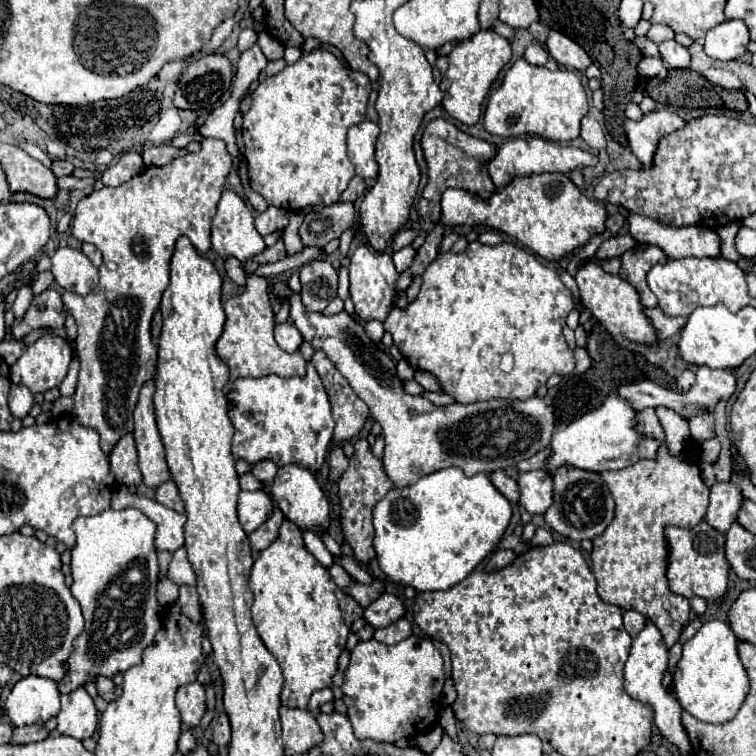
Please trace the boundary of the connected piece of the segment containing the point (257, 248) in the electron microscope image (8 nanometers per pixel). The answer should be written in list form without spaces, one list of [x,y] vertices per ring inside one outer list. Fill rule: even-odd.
[[[223,191],[221,203],[211,225],[211,243],[221,257],[237,257],[249,261],[267,245],[253,227],[253,213],[247,203],[233,191]]]

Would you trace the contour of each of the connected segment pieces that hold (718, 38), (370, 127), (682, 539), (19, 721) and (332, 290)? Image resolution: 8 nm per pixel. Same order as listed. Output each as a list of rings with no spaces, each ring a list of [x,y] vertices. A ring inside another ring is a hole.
[[[723,21],[721,25],[707,31],[705,53],[717,61],[739,59],[747,53],[749,29],[743,21]]]
[[[369,119],[353,125],[347,133],[349,159],[355,165],[357,175],[363,179],[377,177],[377,163],[375,163],[377,135],[379,135],[379,125]]]
[[[707,521],[695,527],[695,551],[693,551],[693,529],[667,527],[665,537],[669,543],[669,567],[667,579],[673,593],[693,599],[695,595],[703,599],[717,599],[727,589],[729,563],[725,561],[725,535],[715,531]]]
[[[37,675],[19,679],[7,697],[5,711],[17,727],[45,723],[59,713],[57,681]]]
[[[315,259],[301,267],[301,297],[309,311],[323,311],[337,297],[337,271],[331,263]]]

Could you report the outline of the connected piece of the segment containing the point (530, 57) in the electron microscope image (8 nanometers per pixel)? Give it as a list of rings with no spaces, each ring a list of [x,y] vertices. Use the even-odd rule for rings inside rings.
[[[537,43],[529,45],[527,51],[525,51],[525,59],[527,59],[531,65],[545,65],[545,63],[547,63],[547,57],[549,57],[547,49],[541,47],[541,45],[537,45]]]

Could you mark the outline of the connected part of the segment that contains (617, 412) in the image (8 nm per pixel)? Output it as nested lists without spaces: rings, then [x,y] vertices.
[[[617,395],[607,397],[601,407],[585,413],[585,417],[553,433],[551,437],[553,455],[547,461],[547,471],[553,473],[563,463],[597,473],[605,469],[617,471],[627,465],[633,465],[641,457],[655,457],[657,441],[641,437],[633,425],[635,425],[635,409],[631,409],[629,403],[621,401],[621,397]]]

